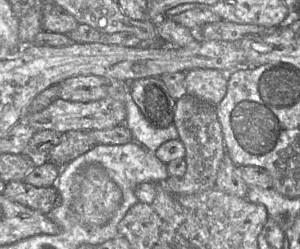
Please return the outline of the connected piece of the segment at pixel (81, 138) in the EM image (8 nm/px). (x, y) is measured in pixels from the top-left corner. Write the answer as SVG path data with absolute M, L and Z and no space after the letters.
M74 130L61 134L60 142L48 153L48 161L61 168L97 145L89 131Z

